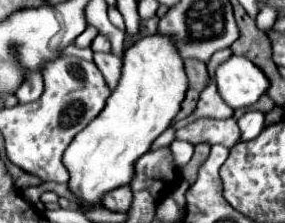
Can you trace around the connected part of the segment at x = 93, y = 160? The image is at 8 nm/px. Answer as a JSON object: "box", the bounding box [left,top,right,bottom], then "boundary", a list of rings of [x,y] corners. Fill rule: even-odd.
{"box":[64,33,188,203],"boundary":[[[152,33],[128,45],[122,55],[122,73],[116,89],[110,93],[100,115],[74,137],[64,153],[64,165],[70,171],[70,189],[88,203],[100,203],[106,191],[130,183],[134,161],[170,127],[186,91],[188,77],[172,37]]]}

